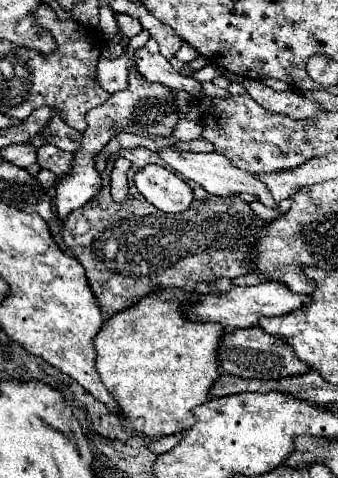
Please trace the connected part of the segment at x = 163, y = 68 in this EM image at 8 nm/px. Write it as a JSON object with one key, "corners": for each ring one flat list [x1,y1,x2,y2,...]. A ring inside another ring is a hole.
{"corners":[[144,46,144,48,136,50,134,60,138,64,138,72,144,74,146,80,168,84,170,88,184,90,184,92,188,92,190,96,196,96,196,98,202,96,202,86,192,76,178,74,162,54,150,54,148,48]]}

